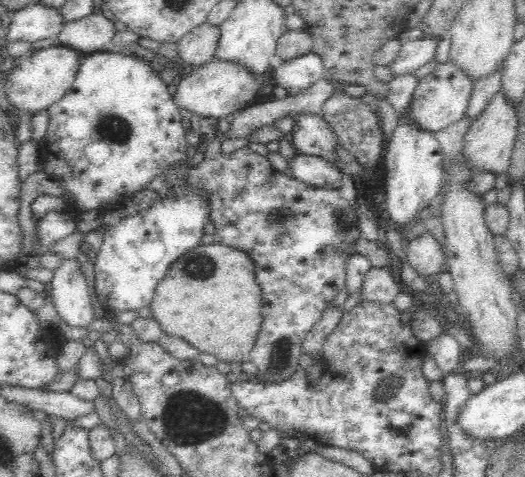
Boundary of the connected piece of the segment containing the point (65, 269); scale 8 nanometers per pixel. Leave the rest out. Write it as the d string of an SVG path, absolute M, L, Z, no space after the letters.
M63 258L53 269L51 302L70 327L90 327L96 317L88 283L77 260Z

